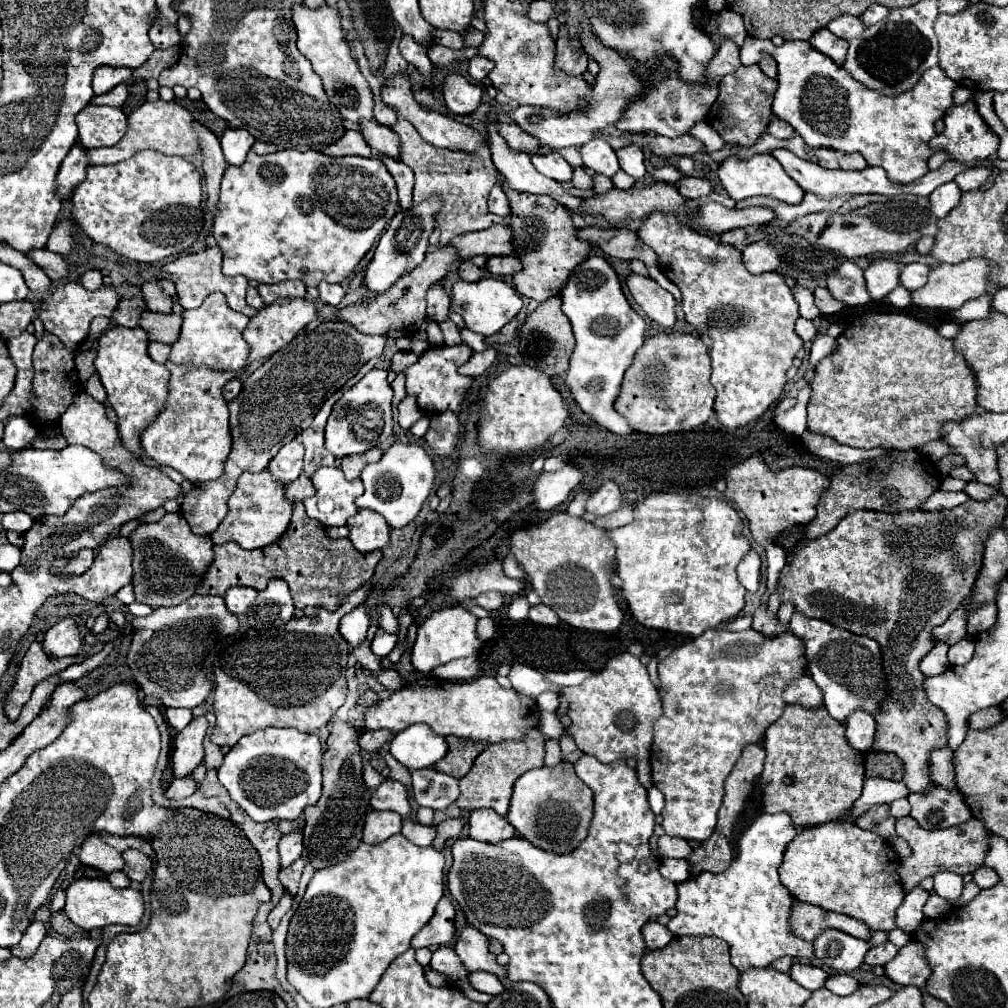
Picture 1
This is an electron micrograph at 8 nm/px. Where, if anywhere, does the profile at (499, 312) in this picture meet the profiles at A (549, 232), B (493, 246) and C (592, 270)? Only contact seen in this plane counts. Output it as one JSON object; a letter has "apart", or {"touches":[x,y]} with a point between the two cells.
{"A":{"touches":[517,291]},"B":"apart","C":"apart"}

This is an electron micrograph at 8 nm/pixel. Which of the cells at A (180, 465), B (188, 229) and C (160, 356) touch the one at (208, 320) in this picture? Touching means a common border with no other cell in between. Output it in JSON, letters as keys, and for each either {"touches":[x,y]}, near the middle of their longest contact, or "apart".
{"A":{"touches":[201,366]},"B":"apart","C":{"touches":[169,352]}}

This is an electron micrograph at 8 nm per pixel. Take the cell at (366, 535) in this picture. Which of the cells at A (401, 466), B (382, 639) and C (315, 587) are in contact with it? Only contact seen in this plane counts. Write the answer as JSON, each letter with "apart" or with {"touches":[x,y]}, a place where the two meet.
{"A":{"touches":[379,515]},"B":"apart","C":{"touches":[361,551]}}

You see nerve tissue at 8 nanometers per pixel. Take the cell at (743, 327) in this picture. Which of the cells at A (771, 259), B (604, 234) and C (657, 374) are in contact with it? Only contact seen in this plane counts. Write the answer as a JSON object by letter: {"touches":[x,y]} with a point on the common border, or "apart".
{"A":{"touches":[748,270]},"B":{"touches":[648,246]},"C":{"touches":[711,370]}}

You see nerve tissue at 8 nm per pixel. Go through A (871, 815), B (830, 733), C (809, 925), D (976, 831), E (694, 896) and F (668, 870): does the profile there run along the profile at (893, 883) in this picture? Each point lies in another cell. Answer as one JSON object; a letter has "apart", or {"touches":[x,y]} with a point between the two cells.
{"A":{"touches":[868,830]},"B":{"touches":[826,821]},"C":{"touches":[834,911]},"D":{"touches":[899,877]},"E":{"touches":[780,866]},"F":"apart"}

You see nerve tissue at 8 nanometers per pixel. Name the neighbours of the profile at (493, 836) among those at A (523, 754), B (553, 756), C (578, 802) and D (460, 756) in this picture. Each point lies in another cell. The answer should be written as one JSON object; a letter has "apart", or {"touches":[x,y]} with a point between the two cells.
{"A":{"touches":[490,809]},"B":"apart","C":{"touches":[511,825]},"D":"apart"}

